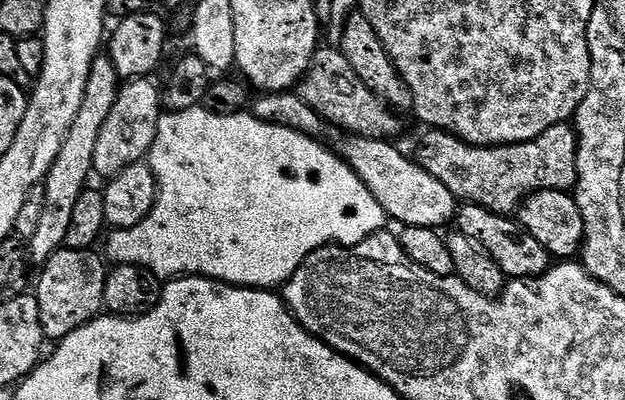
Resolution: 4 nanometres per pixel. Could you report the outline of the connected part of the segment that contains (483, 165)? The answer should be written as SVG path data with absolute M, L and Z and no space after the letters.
M568 123L542 131L542 135L534 141L487 147L470 145L443 130L432 129L423 137L416 160L430 175L441 180L461 202L512 215L530 194L540 189L557 189L563 193L575 190L576 139L576 130Z

